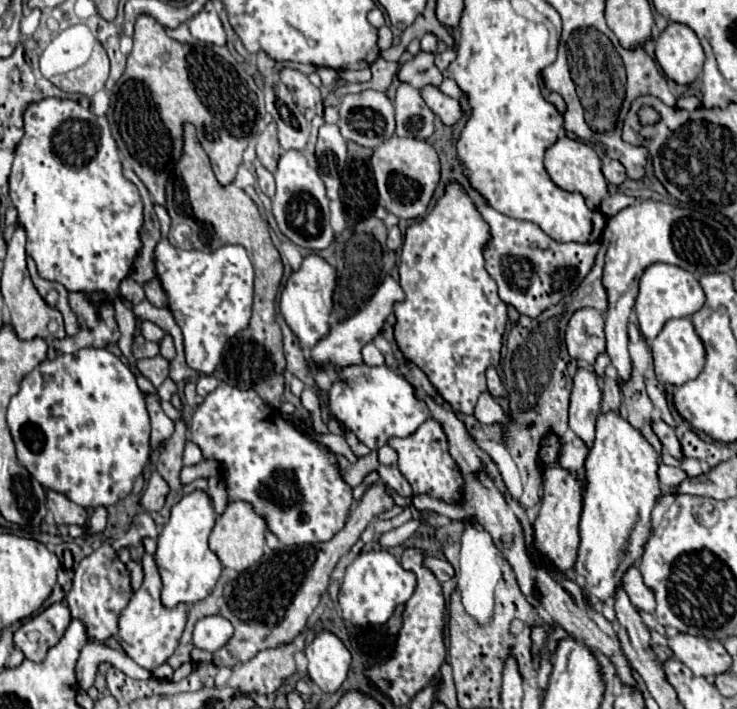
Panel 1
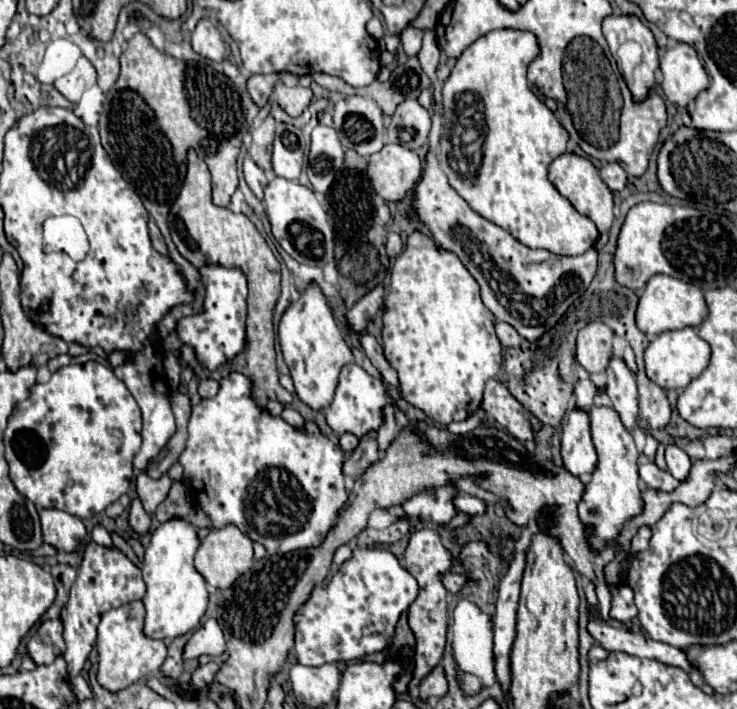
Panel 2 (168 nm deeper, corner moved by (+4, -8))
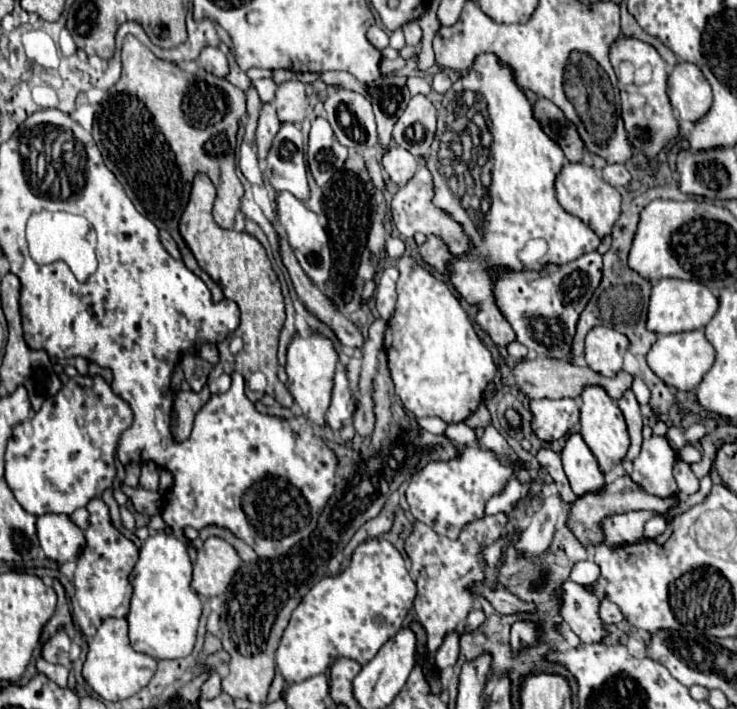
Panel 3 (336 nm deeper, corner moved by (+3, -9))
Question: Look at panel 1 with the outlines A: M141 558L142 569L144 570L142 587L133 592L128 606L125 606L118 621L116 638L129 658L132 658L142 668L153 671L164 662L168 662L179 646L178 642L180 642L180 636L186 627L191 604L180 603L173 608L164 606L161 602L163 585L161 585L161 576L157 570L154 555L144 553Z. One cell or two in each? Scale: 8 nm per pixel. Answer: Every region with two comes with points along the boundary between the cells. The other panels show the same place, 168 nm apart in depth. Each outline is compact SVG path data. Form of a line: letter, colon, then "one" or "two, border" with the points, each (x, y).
A: one

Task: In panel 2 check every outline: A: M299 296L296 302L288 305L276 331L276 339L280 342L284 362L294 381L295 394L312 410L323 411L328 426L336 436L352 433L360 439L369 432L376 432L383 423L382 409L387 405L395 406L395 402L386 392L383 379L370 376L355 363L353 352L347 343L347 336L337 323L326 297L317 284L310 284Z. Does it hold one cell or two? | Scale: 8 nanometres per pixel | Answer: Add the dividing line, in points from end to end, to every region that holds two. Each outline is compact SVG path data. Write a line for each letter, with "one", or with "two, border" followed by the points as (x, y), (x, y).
A: two, border (354, 362), (348, 362), (341, 369), (338, 374), (333, 398), (322, 410)

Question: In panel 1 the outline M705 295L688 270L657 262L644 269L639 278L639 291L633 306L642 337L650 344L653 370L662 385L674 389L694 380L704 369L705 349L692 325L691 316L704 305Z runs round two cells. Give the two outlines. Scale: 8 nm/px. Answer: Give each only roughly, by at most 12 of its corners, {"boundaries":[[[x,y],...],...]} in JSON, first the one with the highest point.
{"boundaries":[[[650,264],[633,306],[651,344],[667,320],[691,318],[705,295],[688,270]],[[691,318],[667,320],[649,349],[672,389],[704,369]]]}

